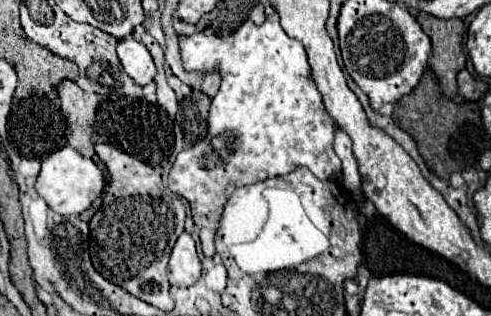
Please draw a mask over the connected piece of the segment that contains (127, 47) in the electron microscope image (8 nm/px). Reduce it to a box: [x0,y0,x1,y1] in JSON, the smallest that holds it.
[118,35,156,87]

